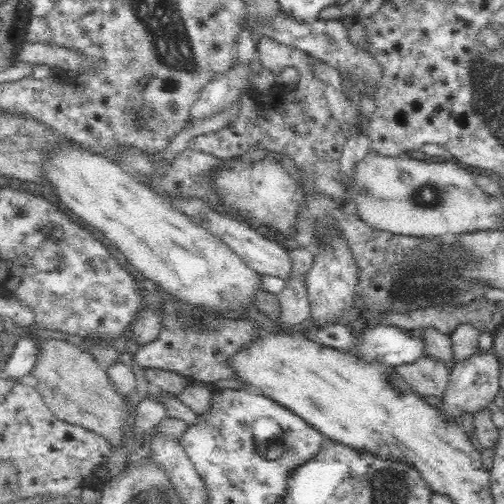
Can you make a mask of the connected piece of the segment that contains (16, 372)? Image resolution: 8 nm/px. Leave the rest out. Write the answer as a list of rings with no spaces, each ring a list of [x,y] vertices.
[[[34,332],[22,336],[15,344],[14,351],[5,360],[1,376],[17,380],[31,374],[36,358],[38,358],[38,350],[39,345],[36,343]]]

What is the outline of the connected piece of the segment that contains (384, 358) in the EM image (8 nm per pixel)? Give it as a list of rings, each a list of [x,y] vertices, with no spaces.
[[[396,326],[366,327],[357,335],[359,342],[348,351],[365,362],[382,362],[398,366],[418,361],[424,356],[425,344],[420,331],[409,332]]]

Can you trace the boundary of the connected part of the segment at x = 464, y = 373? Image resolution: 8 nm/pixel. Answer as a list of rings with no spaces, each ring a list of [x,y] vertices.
[[[492,350],[486,352],[476,352],[472,358],[462,360],[453,366],[451,370],[448,386],[443,395],[442,413],[448,421],[456,421],[461,424],[463,412],[473,414],[479,413],[482,407],[486,407],[489,402],[495,400],[499,393],[499,361]]]

